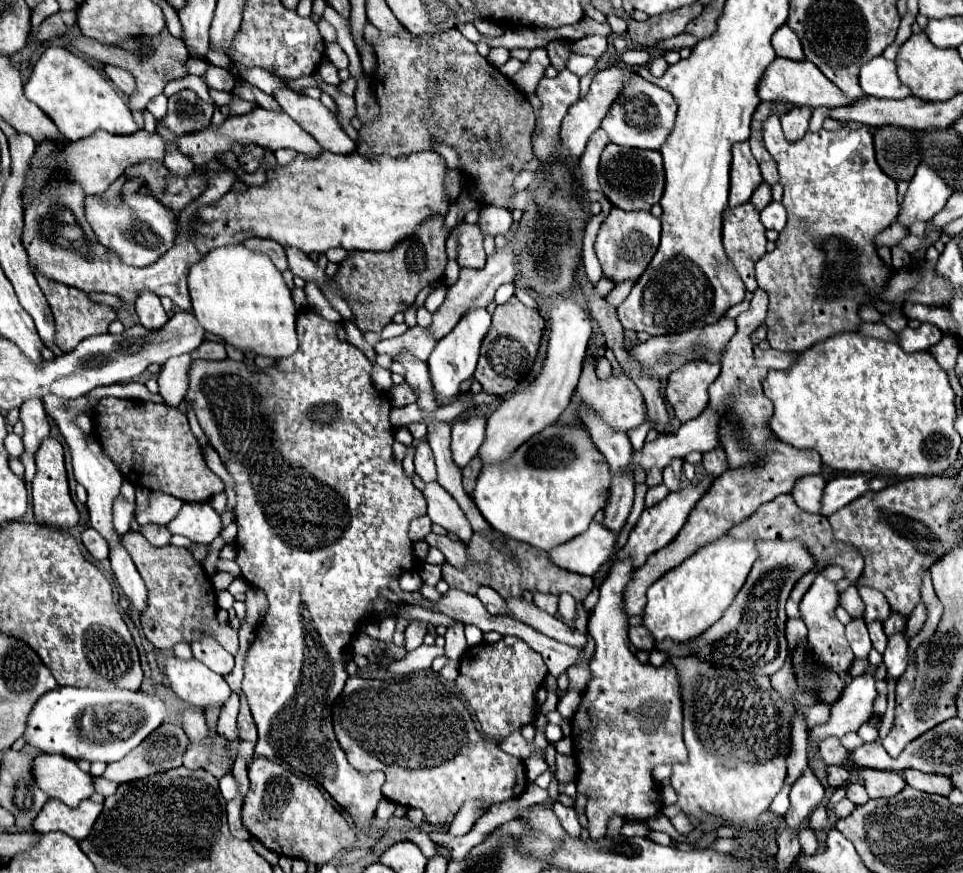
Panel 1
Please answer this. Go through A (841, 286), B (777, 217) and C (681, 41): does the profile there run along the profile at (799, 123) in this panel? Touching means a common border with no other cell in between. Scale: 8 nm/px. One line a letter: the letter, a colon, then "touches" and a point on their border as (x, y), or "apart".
A: touches (787, 137)
B: apart
C: apart

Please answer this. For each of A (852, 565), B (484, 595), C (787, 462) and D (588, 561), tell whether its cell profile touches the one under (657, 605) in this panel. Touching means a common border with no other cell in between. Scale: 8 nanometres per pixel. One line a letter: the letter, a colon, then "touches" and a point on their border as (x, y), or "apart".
A: touches (740, 538)
B: apart
C: touches (676, 566)
D: apart

